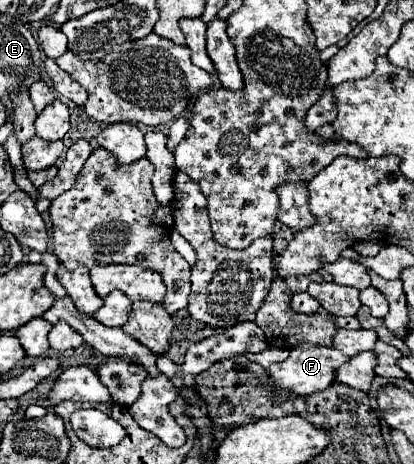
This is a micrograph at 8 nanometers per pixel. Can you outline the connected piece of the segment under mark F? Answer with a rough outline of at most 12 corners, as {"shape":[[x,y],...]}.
{"shape":[[300,343],[266,377],[274,389],[310,395],[348,361],[334,347]]}

